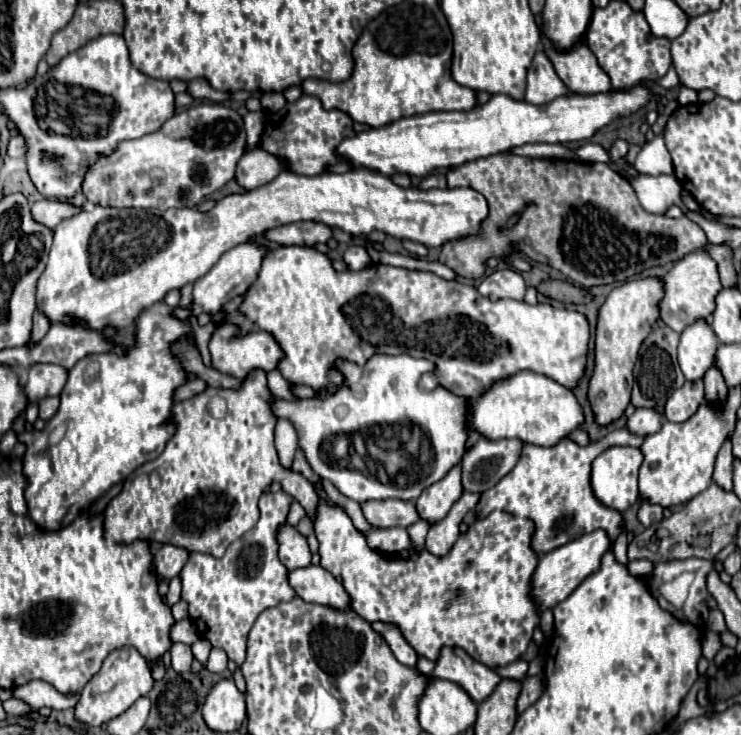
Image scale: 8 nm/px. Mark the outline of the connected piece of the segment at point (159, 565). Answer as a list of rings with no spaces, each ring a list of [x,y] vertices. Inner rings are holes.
[[[164,544],[154,554],[154,570],[160,578],[170,580],[170,578],[180,574],[188,556],[190,556],[190,552],[186,548],[180,548],[180,546],[174,546],[174,544]]]

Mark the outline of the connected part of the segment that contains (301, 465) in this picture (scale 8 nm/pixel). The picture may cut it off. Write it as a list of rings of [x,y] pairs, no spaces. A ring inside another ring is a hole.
[[[298,448],[295,453],[291,469],[302,474],[310,482],[317,484],[319,487],[322,487],[320,477],[313,472],[300,448]]]

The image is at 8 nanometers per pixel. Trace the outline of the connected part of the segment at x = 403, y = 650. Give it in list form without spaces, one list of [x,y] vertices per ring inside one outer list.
[[[374,622],[372,628],[374,628],[376,632],[380,632],[380,634],[386,638],[386,642],[388,642],[388,646],[392,648],[394,656],[396,656],[402,664],[412,666],[412,668],[416,666],[416,662],[418,662],[418,654],[416,654],[414,648],[402,638],[402,634],[400,634],[400,630],[398,630],[396,626],[382,624],[382,622]]]

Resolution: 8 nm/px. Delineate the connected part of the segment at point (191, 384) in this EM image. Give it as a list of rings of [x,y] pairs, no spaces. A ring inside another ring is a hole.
[[[190,376],[190,378],[188,378],[188,382],[176,390],[174,400],[178,402],[178,400],[192,398],[194,394],[202,394],[206,388],[208,388],[208,384],[206,384],[206,382],[202,382],[198,376]]]

